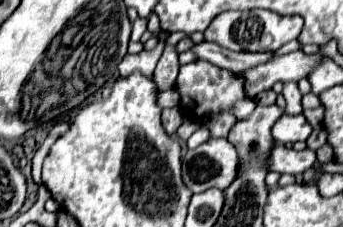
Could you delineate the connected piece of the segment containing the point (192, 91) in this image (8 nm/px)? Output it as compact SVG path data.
M196 59L188 65L180 65L174 89L180 93L180 107L186 111L186 115L196 119L206 119L208 115L214 115L218 111L232 111L238 101L250 99L246 97L244 83L234 73L224 71L202 59Z

